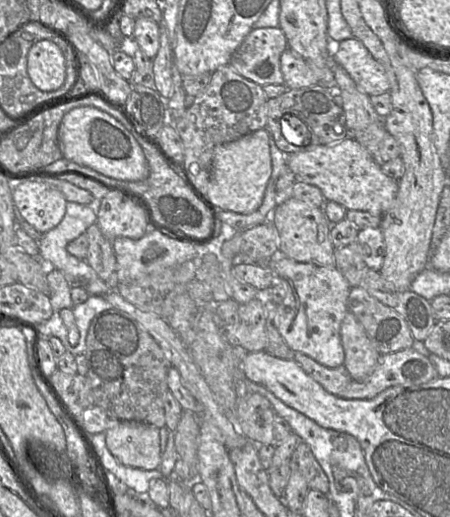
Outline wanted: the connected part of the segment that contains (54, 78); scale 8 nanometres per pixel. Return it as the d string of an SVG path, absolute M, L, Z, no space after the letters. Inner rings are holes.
M53 41L36 42L27 55L27 74L41 92L53 92L64 83L67 72L66 58Z

